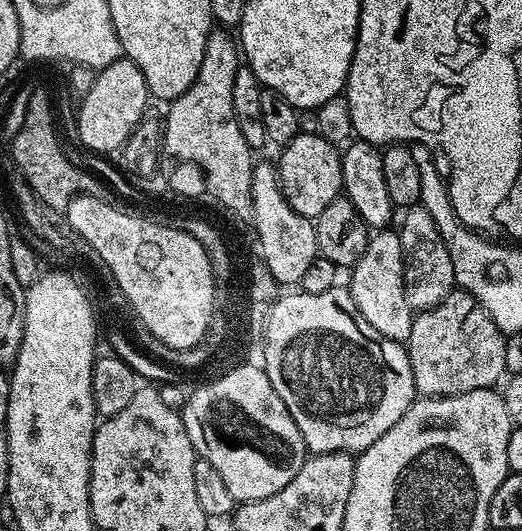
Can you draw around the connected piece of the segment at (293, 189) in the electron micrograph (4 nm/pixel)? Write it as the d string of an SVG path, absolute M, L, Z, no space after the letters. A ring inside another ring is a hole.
M300 132L293 142L282 145L277 159L279 185L283 196L297 214L313 218L343 192L343 157L336 145L318 134Z

